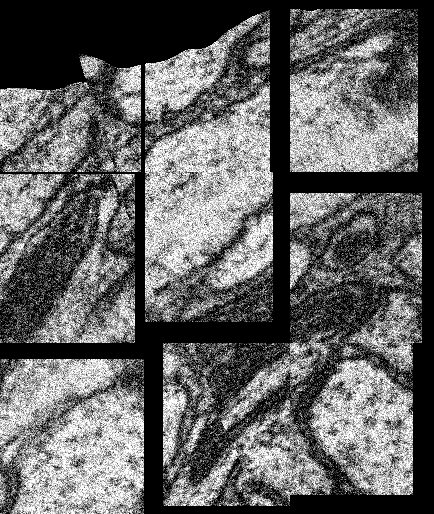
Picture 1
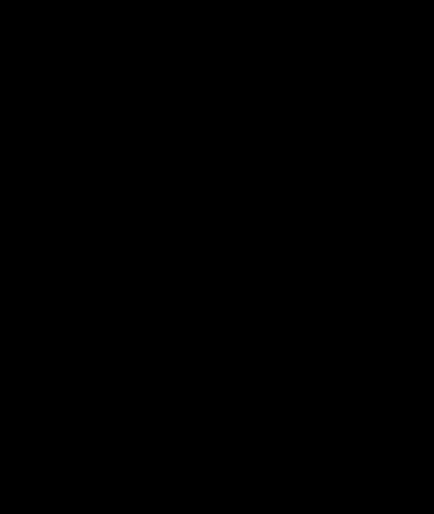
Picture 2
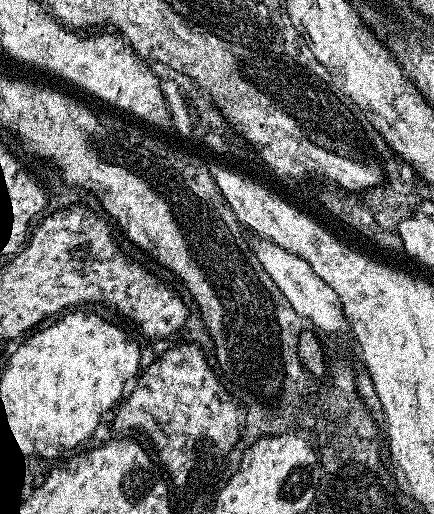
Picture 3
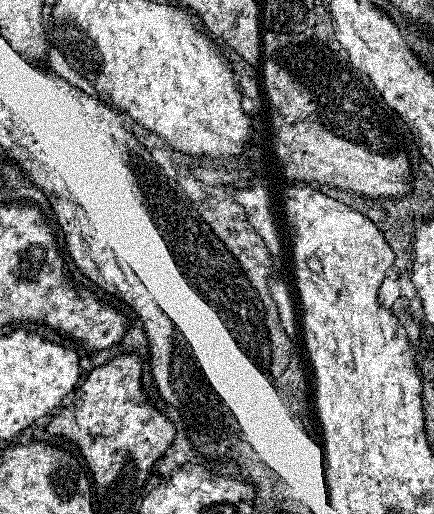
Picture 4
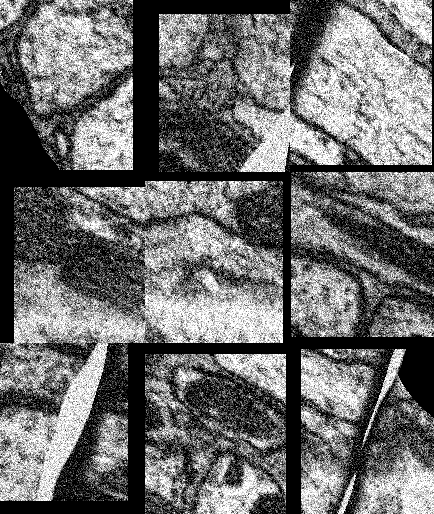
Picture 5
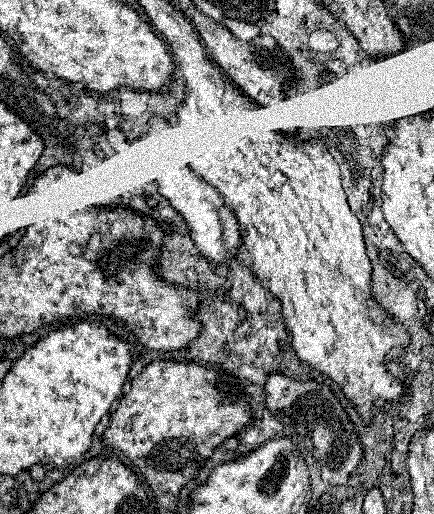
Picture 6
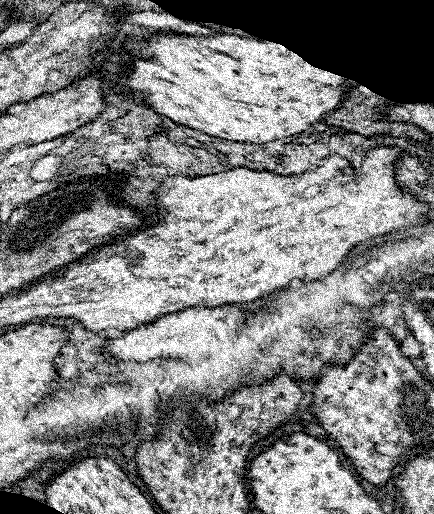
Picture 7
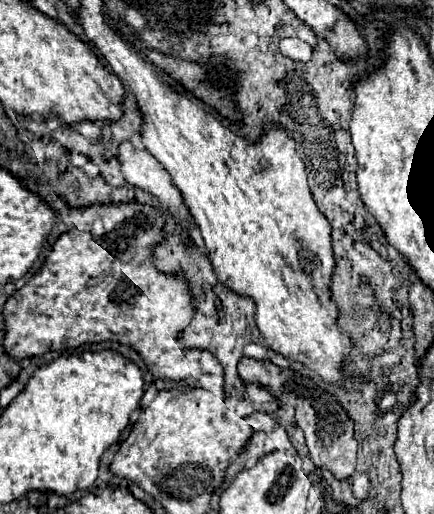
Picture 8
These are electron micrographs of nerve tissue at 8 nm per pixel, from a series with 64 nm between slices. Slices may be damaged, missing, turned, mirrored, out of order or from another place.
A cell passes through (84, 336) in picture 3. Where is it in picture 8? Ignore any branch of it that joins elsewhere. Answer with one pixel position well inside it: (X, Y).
(53, 437)

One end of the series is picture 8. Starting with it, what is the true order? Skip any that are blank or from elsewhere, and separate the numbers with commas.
8, 6, 7, 5, 1, 3, 4

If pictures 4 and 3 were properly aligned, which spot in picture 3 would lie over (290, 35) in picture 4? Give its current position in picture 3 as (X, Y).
(262, 54)

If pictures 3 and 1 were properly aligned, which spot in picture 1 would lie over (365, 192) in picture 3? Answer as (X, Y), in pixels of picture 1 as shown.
(120, 149)

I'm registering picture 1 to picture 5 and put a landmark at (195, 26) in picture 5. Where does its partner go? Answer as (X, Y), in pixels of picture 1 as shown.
(117, 411)

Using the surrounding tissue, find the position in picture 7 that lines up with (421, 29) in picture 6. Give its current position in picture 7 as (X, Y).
(73, 62)

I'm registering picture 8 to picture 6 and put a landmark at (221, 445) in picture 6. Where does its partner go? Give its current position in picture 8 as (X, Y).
(227, 467)

